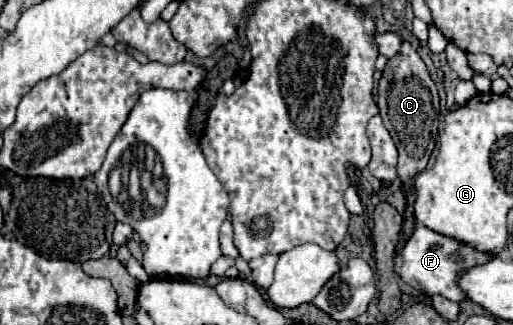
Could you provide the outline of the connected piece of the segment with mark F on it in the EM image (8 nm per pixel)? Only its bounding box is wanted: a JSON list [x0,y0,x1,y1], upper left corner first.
[395,226,493,302]

